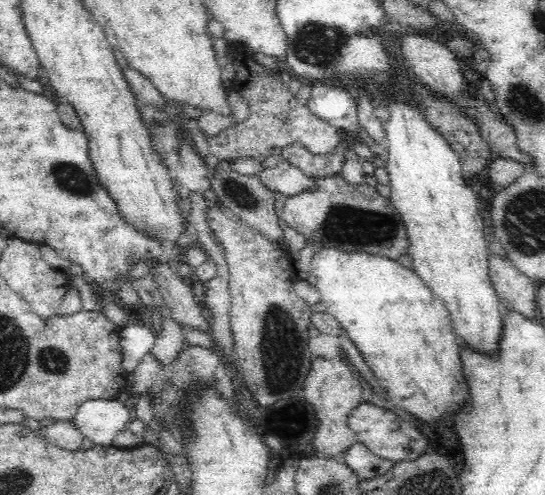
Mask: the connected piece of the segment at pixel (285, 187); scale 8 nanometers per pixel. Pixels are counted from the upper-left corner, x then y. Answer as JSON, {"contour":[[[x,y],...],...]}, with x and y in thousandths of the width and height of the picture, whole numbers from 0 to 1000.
{"contour":[[[516,323],[506,337],[483,339],[473,360],[490,382],[512,386],[523,398],[556,390],[560,384],[580,382],[582,364],[561,356],[549,339],[527,323]]]}

